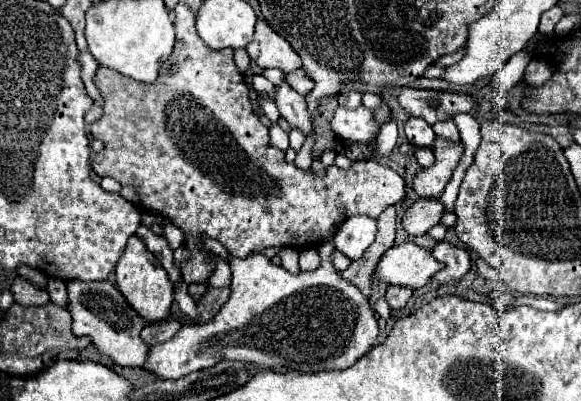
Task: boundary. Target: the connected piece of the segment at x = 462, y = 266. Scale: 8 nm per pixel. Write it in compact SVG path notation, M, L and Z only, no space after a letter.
M437 241L435 249L433 249L433 255L441 263L445 263L445 269L433 275L433 279L437 283L451 285L453 281L461 279L467 273L469 263L471 263L469 251L465 247L461 247L461 245L451 245L449 241Z

